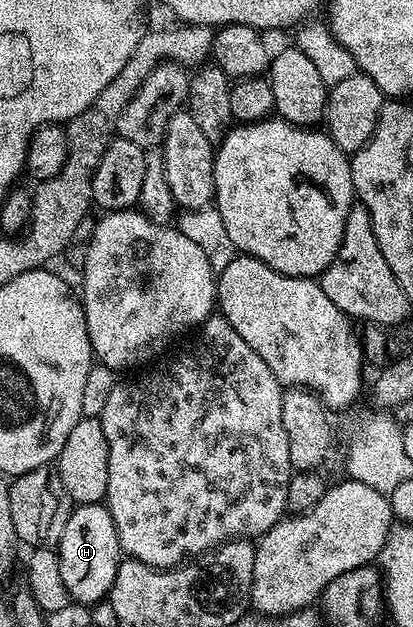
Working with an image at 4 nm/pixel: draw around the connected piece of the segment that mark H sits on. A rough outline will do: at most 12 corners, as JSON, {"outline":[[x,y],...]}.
{"outline":[[106,503],[72,507],[57,545],[76,605],[110,597],[121,553]]}

